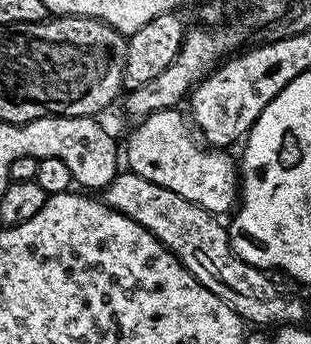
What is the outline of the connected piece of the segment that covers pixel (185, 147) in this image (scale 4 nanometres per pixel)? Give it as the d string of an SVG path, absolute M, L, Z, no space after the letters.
M164 108L135 127L138 129L131 134L126 152L124 148L129 171L164 186L164 190L180 194L180 198L188 198L188 202L199 204L204 210L215 214L233 213L240 200L240 168L235 157L233 160L229 151L211 150L199 143L191 125L184 116L182 121L180 113L178 108Z

